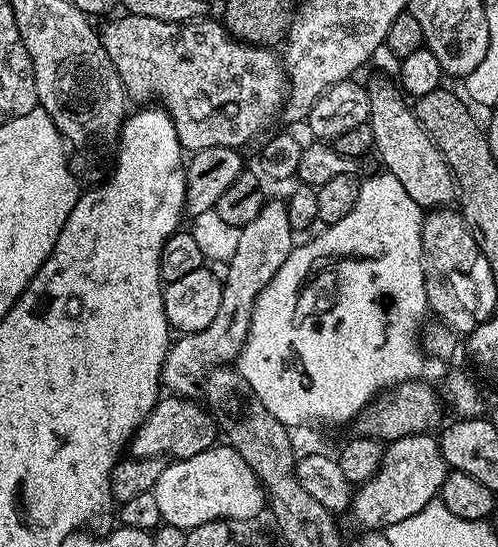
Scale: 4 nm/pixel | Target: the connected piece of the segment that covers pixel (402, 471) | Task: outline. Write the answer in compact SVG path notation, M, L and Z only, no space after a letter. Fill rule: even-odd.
M420 433L390 440L383 448L383 460L377 473L373 473L373 477L369 477L369 481L365 481L354 492L349 515L352 515L367 531L379 531L397 521L405 521L405 517L413 517L413 513L421 513L425 505L436 502L448 470L445 457L439 448L439 440L434 434L431 436L431 433Z

